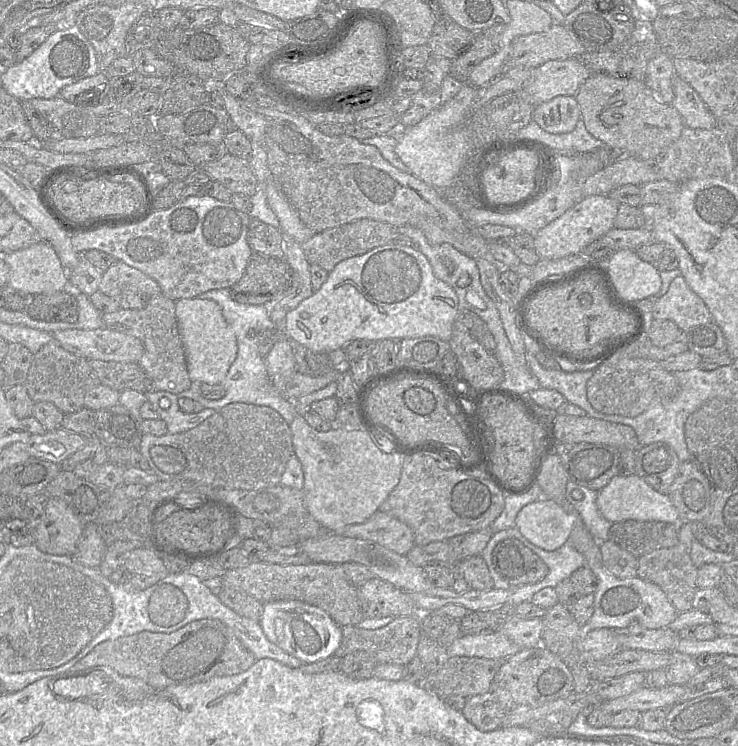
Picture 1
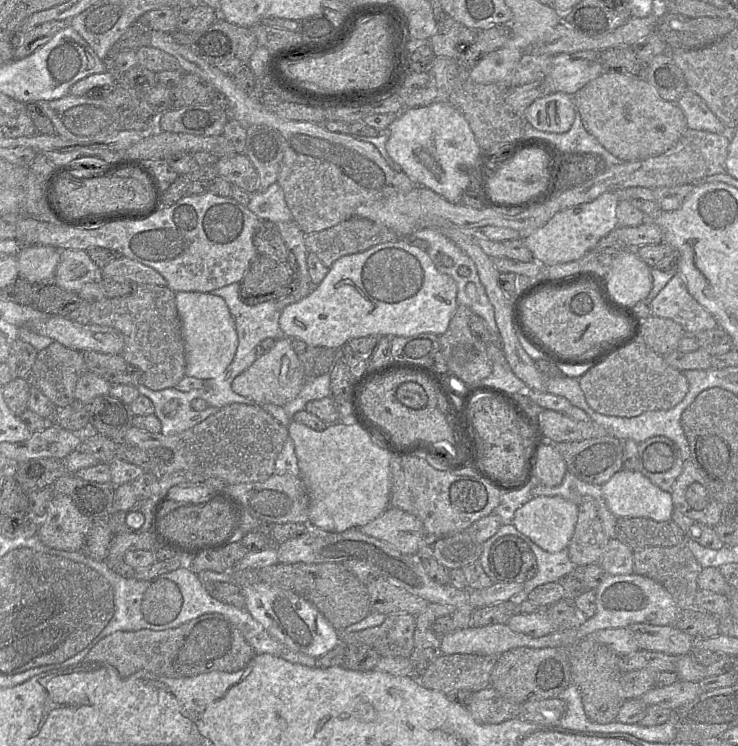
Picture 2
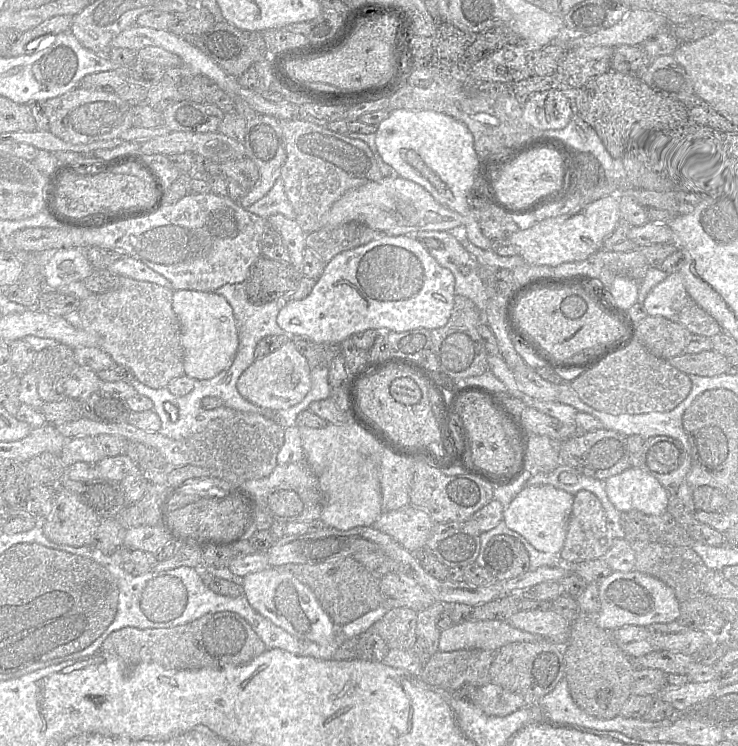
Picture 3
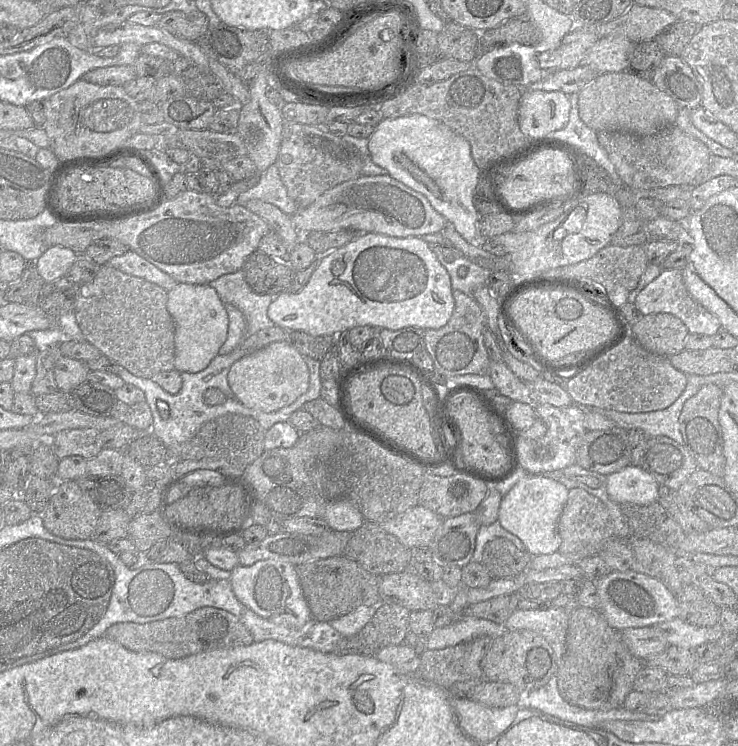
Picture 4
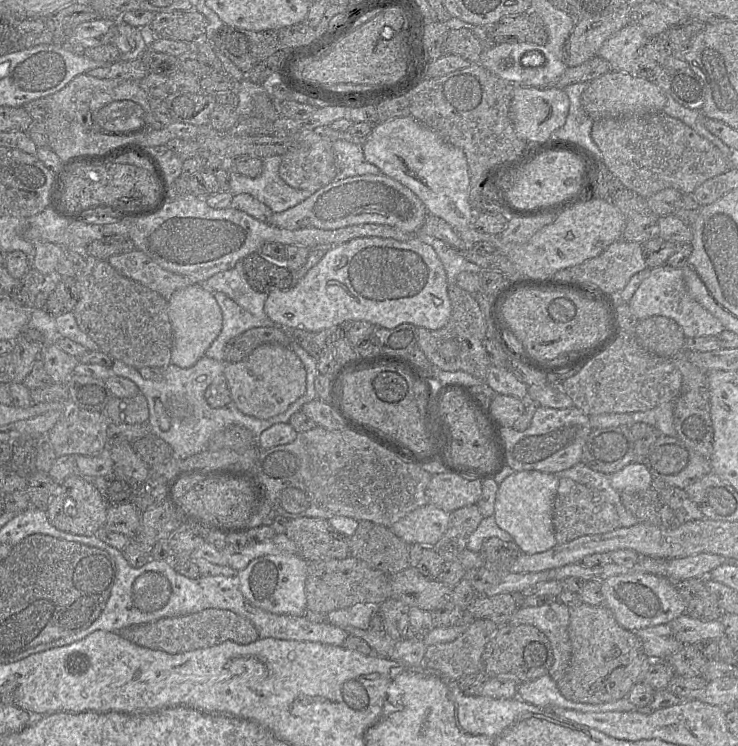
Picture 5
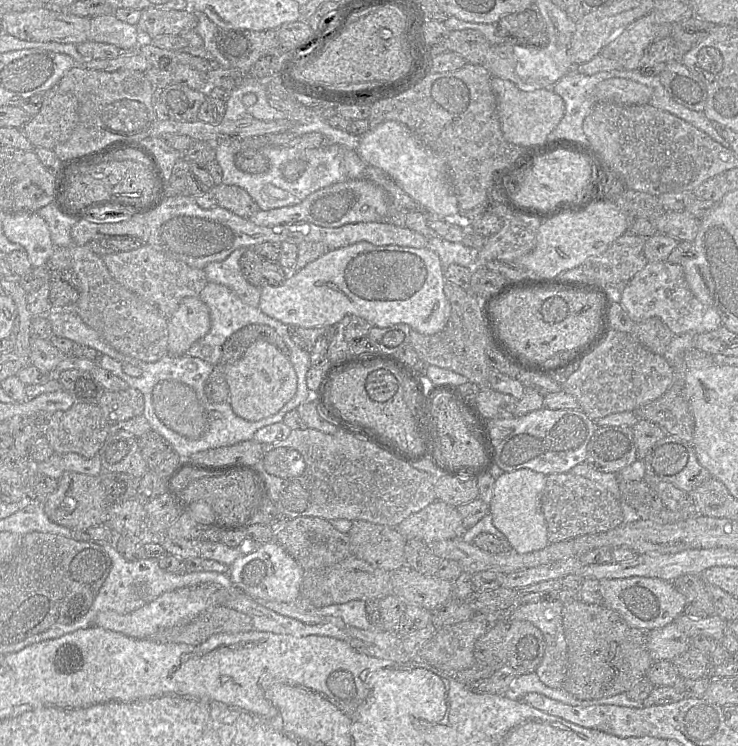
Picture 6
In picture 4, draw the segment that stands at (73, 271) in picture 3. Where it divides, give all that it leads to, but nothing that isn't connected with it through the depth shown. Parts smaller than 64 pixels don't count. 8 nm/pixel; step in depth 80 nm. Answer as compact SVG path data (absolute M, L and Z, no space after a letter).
M63 246L49 247L33 264L45 283L64 277L78 257Z

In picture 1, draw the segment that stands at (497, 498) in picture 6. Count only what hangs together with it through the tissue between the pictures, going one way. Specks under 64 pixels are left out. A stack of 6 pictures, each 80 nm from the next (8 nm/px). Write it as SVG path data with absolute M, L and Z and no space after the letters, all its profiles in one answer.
M542 497L518 512L515 528L533 545L554 551L569 540L573 517L553 500Z

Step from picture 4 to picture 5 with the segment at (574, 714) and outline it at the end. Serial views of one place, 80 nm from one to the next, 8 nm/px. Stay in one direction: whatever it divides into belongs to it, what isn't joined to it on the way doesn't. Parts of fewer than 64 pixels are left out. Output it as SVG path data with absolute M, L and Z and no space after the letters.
M549 675L519 684L517 697L539 708L565 708L579 712L628 712L638 709L626 697L615 702L603 704L576 703L564 698L557 687L557 682Z

